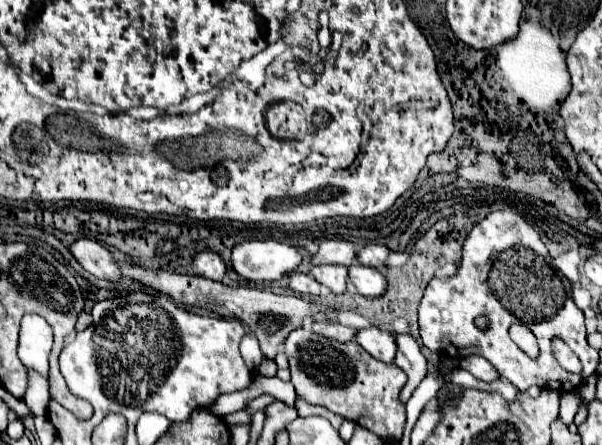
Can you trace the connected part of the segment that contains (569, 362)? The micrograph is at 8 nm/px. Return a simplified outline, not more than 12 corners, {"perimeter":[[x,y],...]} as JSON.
{"perimeter":[[562,339],[552,341],[560,367],[580,373],[578,355]]}

